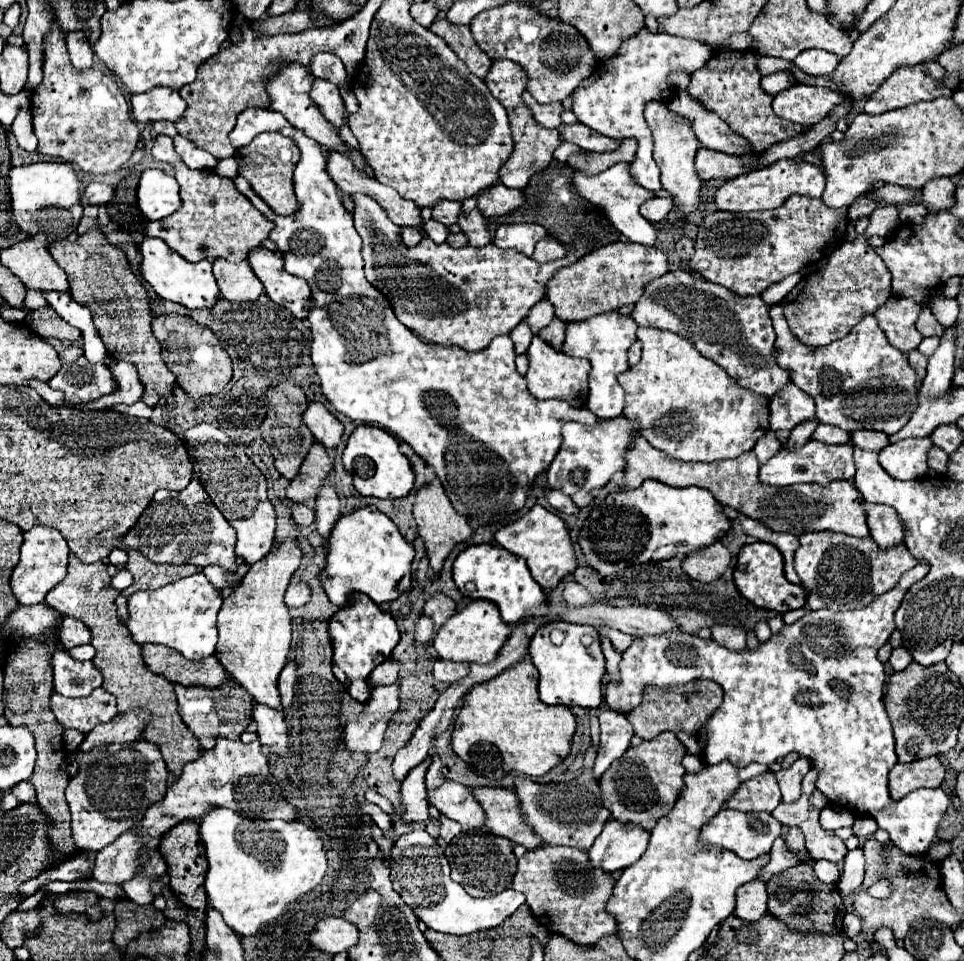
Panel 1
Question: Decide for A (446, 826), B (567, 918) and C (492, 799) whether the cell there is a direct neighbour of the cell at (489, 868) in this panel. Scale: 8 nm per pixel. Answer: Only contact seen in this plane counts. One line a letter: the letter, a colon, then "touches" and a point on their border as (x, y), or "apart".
A: touches (454, 836)
B: touches (514, 874)
C: touches (500, 836)

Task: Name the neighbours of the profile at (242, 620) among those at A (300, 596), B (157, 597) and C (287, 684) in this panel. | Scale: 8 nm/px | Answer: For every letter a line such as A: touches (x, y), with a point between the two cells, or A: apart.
A: touches (284, 598)
B: touches (216, 625)
C: touches (277, 685)

